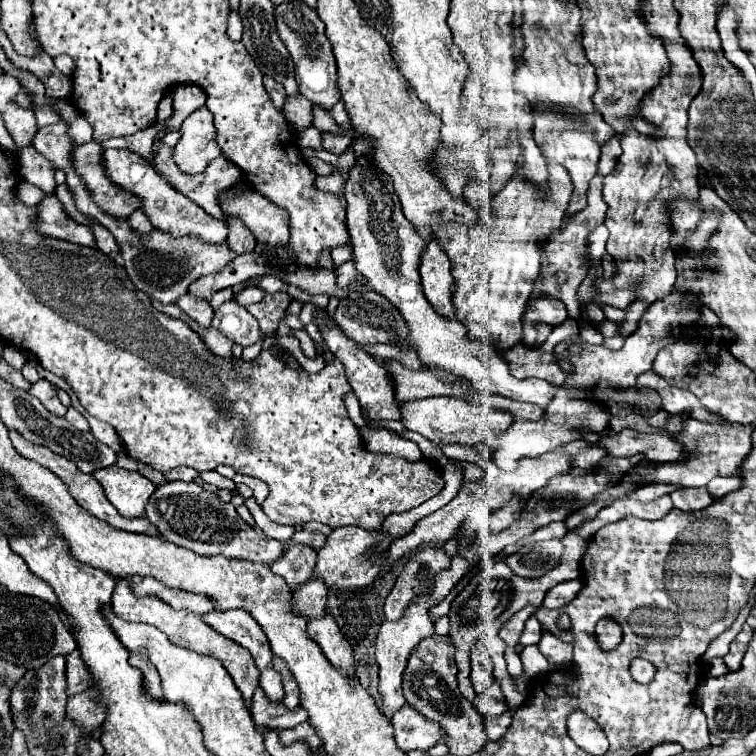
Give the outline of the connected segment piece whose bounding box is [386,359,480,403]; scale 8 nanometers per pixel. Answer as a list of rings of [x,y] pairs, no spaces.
[[[388,359],[386,363],[396,383],[396,397],[400,401],[414,401],[414,399],[440,397],[440,395],[460,397],[470,403],[480,401],[480,393],[474,391],[470,383],[460,381],[458,377],[452,377],[442,369],[426,367],[424,371],[410,371],[394,359]]]

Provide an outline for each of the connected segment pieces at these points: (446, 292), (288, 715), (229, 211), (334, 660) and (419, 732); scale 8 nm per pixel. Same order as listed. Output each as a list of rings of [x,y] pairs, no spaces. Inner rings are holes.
[[[430,241],[426,253],[422,255],[420,275],[424,297],[436,309],[436,313],[446,319],[456,319],[456,309],[452,305],[450,261],[436,241]]]
[[[258,687],[252,697],[252,709],[250,715],[258,727],[270,727],[270,729],[292,729],[302,721],[308,721],[308,713],[298,705],[294,711],[286,709],[282,703],[276,705],[268,701],[266,693]]]
[[[250,191],[240,197],[224,197],[222,193],[218,199],[222,211],[228,217],[240,217],[246,223],[246,227],[254,233],[258,243],[268,247],[282,247],[288,243],[288,215],[264,195]]]
[[[332,615],[308,621],[308,637],[318,643],[332,667],[336,667],[346,677],[356,677],[352,647],[340,633]]]
[[[404,705],[394,717],[394,739],[400,751],[408,753],[412,749],[428,751],[432,745],[436,745],[442,739],[442,729],[430,719],[424,719],[418,711],[414,711],[410,705]]]

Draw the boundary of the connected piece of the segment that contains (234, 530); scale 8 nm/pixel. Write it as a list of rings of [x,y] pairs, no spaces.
[[[172,481],[172,483],[164,483],[158,487],[156,493],[152,493],[150,503],[148,503],[148,515],[146,519],[158,529],[158,533],[170,541],[176,543],[184,549],[190,549],[198,555],[218,555],[222,553],[224,557],[230,559],[246,559],[246,561],[262,561],[262,563],[272,563],[276,561],[276,557],[280,557],[280,553],[284,553],[284,543],[280,541],[272,541],[268,537],[264,537],[258,529],[252,529],[248,523],[244,523],[240,519],[240,515],[236,513],[232,503],[222,503],[212,491],[202,489],[196,481],[192,483],[184,483],[184,481]]]

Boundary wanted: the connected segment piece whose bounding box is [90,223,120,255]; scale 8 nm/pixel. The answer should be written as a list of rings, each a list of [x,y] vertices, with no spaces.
[[[90,223],[90,227],[94,229],[92,233],[94,233],[94,237],[96,237],[96,249],[100,249],[100,251],[104,251],[106,255],[112,255],[112,253],[120,253],[120,247],[116,245],[116,241],[114,241],[114,237],[112,237],[112,233],[106,229],[106,227],[102,227],[100,223]]]

